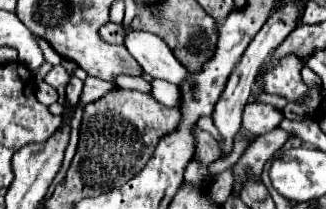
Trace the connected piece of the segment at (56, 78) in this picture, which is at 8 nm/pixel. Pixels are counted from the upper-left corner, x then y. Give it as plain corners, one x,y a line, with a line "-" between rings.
56,65
52,67
52,71
46,75
46,83
50,83
52,87
60,87
60,85
66,85
68,83
68,73
64,71
62,65

